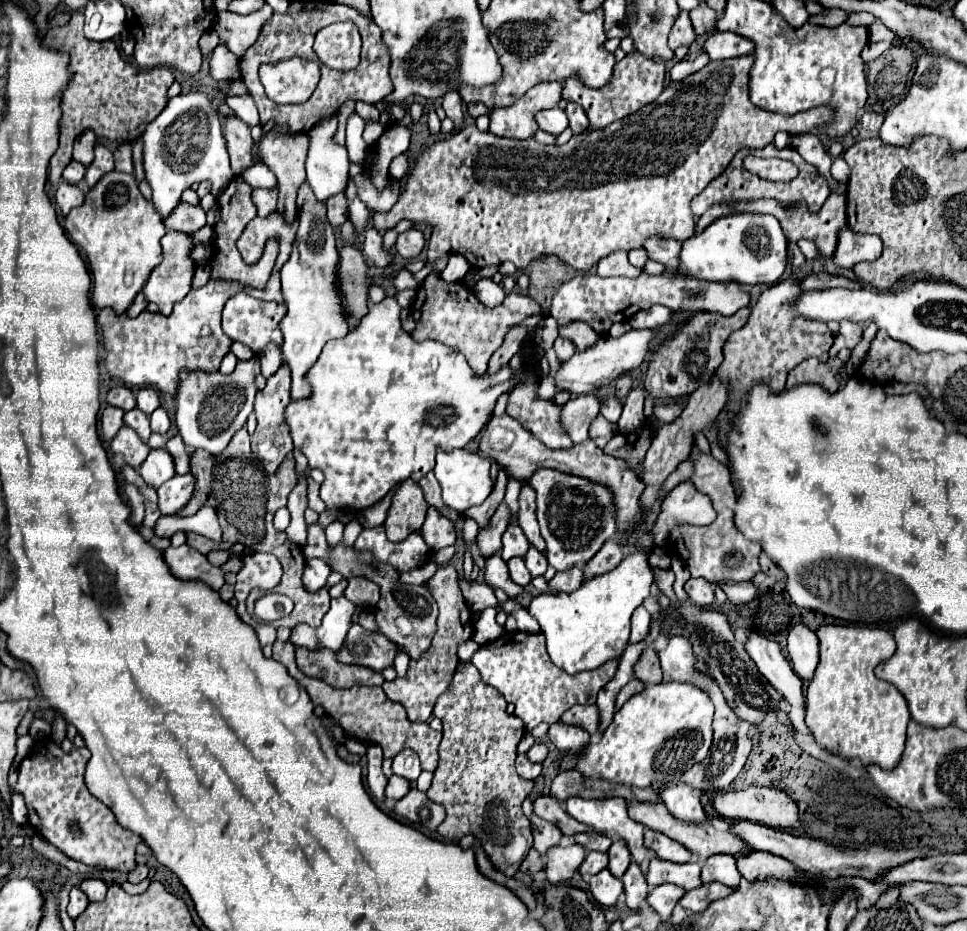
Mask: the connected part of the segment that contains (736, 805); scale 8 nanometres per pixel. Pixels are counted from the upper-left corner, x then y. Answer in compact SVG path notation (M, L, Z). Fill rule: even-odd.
M773 788L727 790L713 798L713 806L729 820L751 820L783 830L799 826L797 804L785 792Z

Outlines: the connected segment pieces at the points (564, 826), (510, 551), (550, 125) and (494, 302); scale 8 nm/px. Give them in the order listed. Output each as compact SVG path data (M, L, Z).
M539 796L533 804L533 810L539 818L555 824L565 836L575 836L579 832L595 832L593 828L589 828L587 824L581 824L581 822L575 822L563 808L561 804L551 798L551 796Z
M507 526L505 534L503 534L503 546L501 546L501 558L507 562L509 558L523 558L529 550L529 542L527 538L523 538L523 530L519 530L519 526Z
M551 108L551 110L539 112L537 114L537 122L539 122L539 128L543 132L549 132L553 136L559 136L569 126L567 114L561 108Z
M485 278L485 280L479 280L473 288L477 300L487 306L487 308L493 308L493 306L499 306L505 298L505 292L501 286L497 286L491 278Z

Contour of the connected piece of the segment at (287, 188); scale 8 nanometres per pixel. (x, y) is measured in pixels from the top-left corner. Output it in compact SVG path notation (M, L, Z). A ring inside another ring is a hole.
M305 132L299 134L291 134L291 136L279 136L279 134L267 134L263 136L259 150L261 150L261 158L265 160L265 164L269 166L269 170L277 176L279 180L279 200L277 200L277 212L285 218L287 224L295 222L297 218L297 206L295 206L295 198L297 198L297 188L301 186L301 182L305 180L305 156L307 156L307 146L309 146L309 138Z

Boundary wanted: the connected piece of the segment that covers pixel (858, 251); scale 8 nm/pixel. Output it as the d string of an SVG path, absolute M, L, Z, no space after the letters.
M845 228L839 234L839 244L833 254L833 262L841 268L853 268L857 262L877 260L881 256L881 238L853 234L851 228Z

